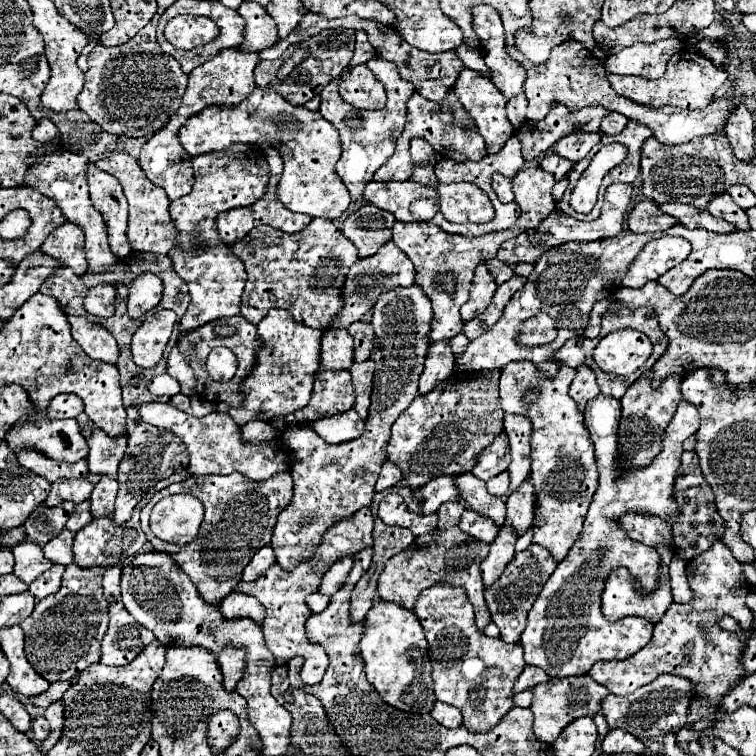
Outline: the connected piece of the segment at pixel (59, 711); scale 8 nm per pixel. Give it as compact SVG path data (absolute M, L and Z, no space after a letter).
M54 701L54 703L46 709L44 717L46 717L48 723L50 723L52 735L50 735L46 741L42 741L40 751L48 751L48 749L60 739L60 735L62 735L62 727L64 727L64 701Z

